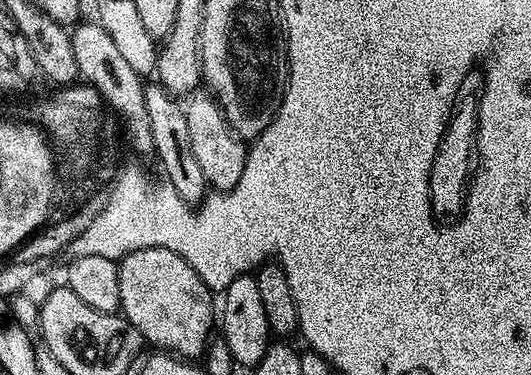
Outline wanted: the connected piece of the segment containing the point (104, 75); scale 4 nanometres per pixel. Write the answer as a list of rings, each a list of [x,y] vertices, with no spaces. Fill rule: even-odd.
[[[99,23],[84,24],[77,24],[71,30],[74,59],[78,63],[81,78],[104,96],[108,108],[122,122],[122,133],[127,144],[129,141],[138,152],[151,154],[150,115],[146,115],[145,82],[141,74],[136,73],[134,67],[130,67],[130,63],[126,63],[126,58],[118,51],[114,39],[110,39],[110,35]]]

